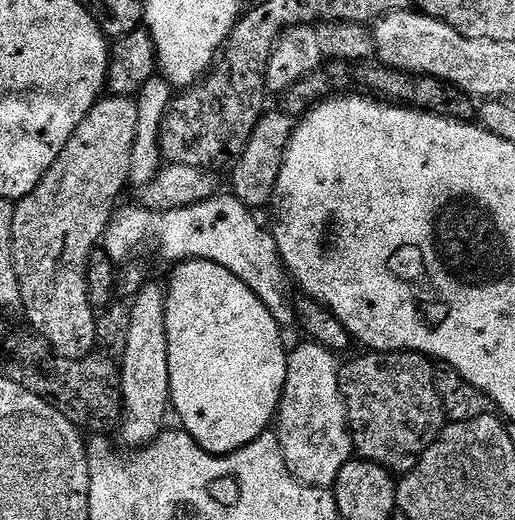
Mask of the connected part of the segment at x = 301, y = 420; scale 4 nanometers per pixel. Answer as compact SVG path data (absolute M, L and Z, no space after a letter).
M306 343L292 347L287 358L287 381L277 413L277 435L291 473L302 484L330 489L341 470L353 458L353 437L351 426L347 423L347 401L343 399L343 390L339 386L341 360L321 343Z

